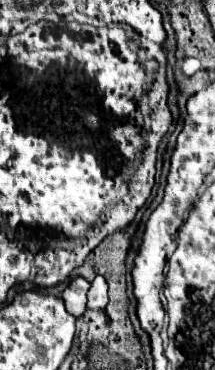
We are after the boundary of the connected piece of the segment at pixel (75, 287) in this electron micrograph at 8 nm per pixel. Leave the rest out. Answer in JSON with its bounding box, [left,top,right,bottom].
[62,276,90,318]

